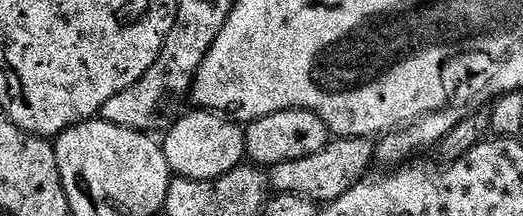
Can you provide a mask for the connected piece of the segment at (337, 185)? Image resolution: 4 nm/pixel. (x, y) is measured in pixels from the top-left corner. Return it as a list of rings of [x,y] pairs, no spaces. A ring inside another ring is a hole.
[[[335,137],[330,146],[313,156],[282,160],[271,165],[266,172],[267,183],[271,187],[273,184],[276,192],[298,192],[309,198],[316,198],[319,192],[332,192],[333,199],[341,197],[367,173],[366,168],[372,158],[372,146],[369,142],[367,137]]]

